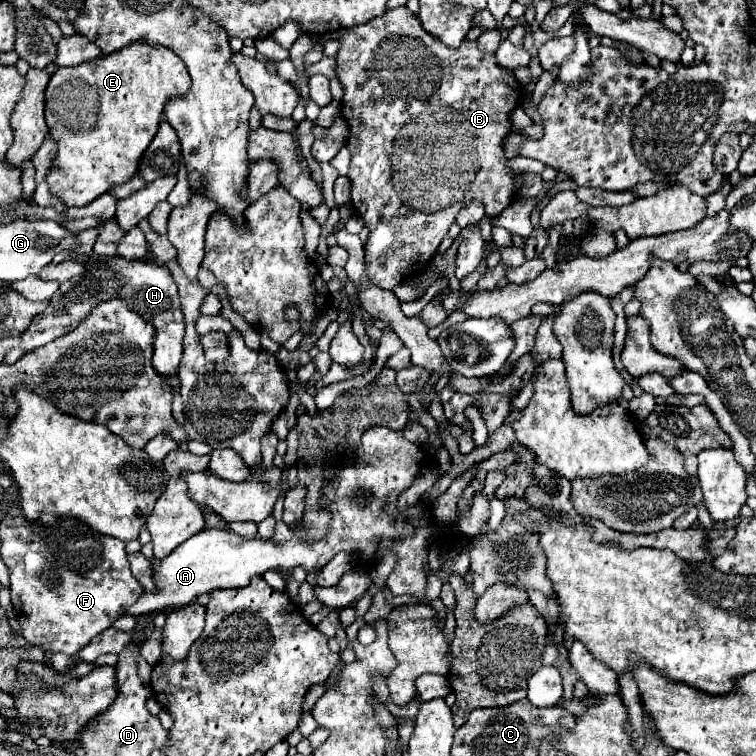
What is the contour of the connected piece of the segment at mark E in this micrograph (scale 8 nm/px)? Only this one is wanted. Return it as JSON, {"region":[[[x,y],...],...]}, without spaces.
{"region":[[[144,42],[130,44],[120,52],[76,68],[58,68],[46,88],[46,124],[58,144],[56,168],[46,178],[50,192],[62,198],[66,206],[86,206],[110,188],[134,178],[144,150],[158,132],[166,102],[186,94],[186,90],[190,90],[190,74],[184,62],[172,50],[154,48]]]}

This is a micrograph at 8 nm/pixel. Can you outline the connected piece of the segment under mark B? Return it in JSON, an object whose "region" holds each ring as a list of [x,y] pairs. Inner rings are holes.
{"region":[[[408,8],[388,10],[382,16],[370,20],[368,24],[354,26],[350,30],[342,30],[338,40],[340,40],[340,50],[336,54],[336,74],[338,74],[338,80],[342,82],[342,86],[346,86],[340,110],[342,110],[342,116],[346,118],[346,122],[350,124],[350,138],[348,138],[346,146],[352,154],[352,162],[350,162],[350,170],[348,170],[348,178],[352,182],[352,206],[358,210],[358,214],[364,218],[366,226],[370,228],[370,238],[366,242],[366,278],[370,278],[370,284],[374,284],[374,286],[392,290],[396,284],[402,282],[404,276],[414,276],[424,270],[424,264],[432,258],[432,254],[436,254],[444,234],[448,234],[448,228],[454,222],[458,210],[462,206],[466,206],[470,202],[470,198],[476,198],[484,204],[488,218],[498,216],[508,204],[514,202],[512,196],[516,194],[516,190],[514,190],[512,170],[506,166],[502,142],[504,142],[506,134],[512,130],[510,112],[520,104],[522,90],[520,90],[520,84],[516,82],[514,74],[496,64],[494,54],[480,50],[476,46],[476,42],[462,42],[460,48],[444,46],[434,36],[426,34],[426,30],[422,30],[418,16],[414,12],[410,12]]]}

